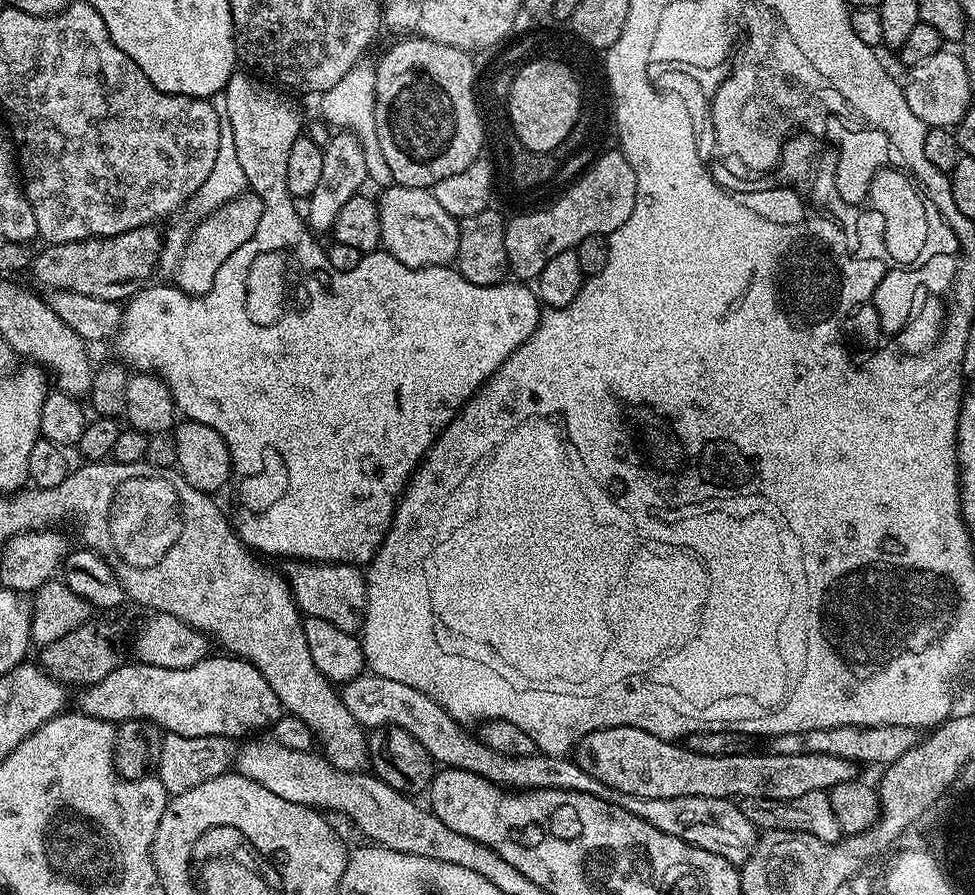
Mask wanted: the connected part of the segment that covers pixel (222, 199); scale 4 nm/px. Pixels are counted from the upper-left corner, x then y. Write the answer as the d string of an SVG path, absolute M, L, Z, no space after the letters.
M227 122L221 123L218 155L214 157L214 166L211 168L206 182L202 182L202 186L198 186L196 193L185 202L182 209L184 220L178 221L163 237L158 265L159 271L161 273L163 271L168 272L168 274L175 273L176 266L184 255L184 247L188 244L188 238L193 227L199 224L201 220L206 219L211 212L221 208L226 202L245 195L247 188L248 179L242 166L238 163L238 149L234 147L234 130Z

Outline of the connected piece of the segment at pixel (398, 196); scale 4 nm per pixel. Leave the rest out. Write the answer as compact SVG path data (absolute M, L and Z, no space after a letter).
M401 184L388 186L378 196L380 206L380 243L402 266L442 268L456 259L460 226L455 216L446 214L438 198L427 188L407 188Z

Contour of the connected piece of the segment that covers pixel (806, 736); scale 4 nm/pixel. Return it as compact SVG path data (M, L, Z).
M834 726L822 730L806 730L794 734L778 734L767 741L767 751L774 754L834 754L838 758L846 758L858 766L863 764L893 764L906 750L910 750L922 739L915 728L906 726L874 726L859 728L858 726Z

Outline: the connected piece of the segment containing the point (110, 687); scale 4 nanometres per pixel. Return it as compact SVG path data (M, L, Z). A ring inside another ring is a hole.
M209 654L205 660L194 666L186 666L182 670L170 670L162 666L150 666L139 662L121 663L119 668L110 670L106 678L96 684L90 684L79 693L79 711L85 712L90 718L99 720L148 720L156 724L165 733L182 734L186 738L202 738L203 736L236 736L247 737L249 734L260 734L271 729L274 722L282 715L278 702L278 694L270 690L270 682L262 678L260 671L248 660L238 656Z

